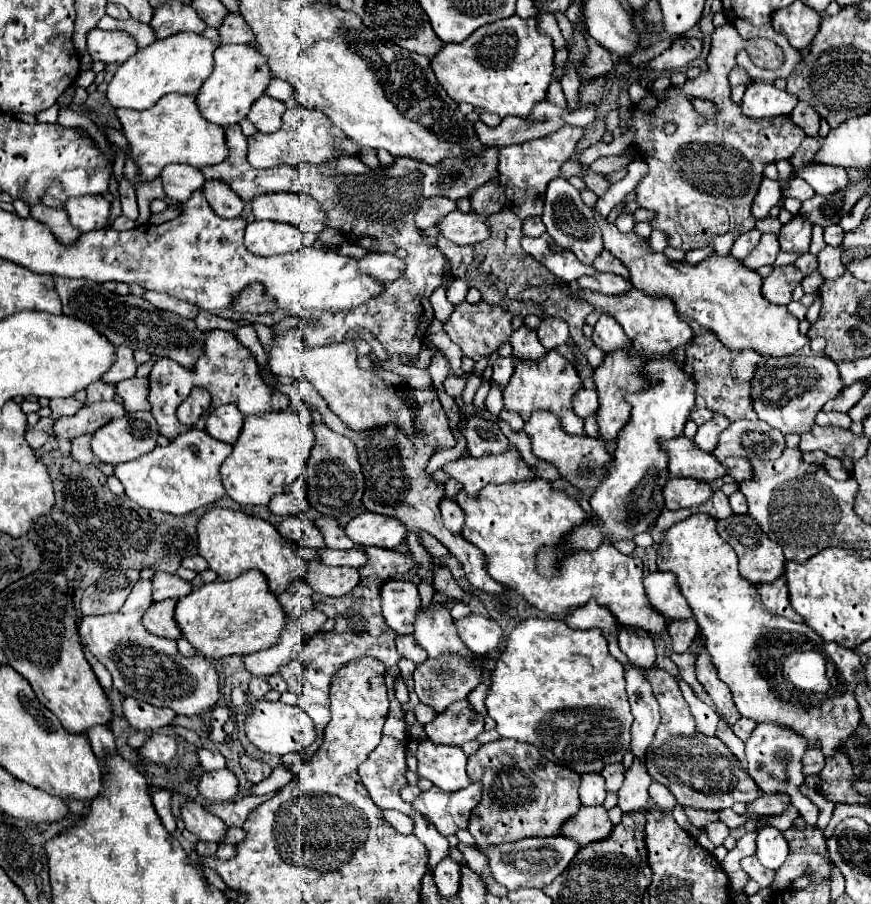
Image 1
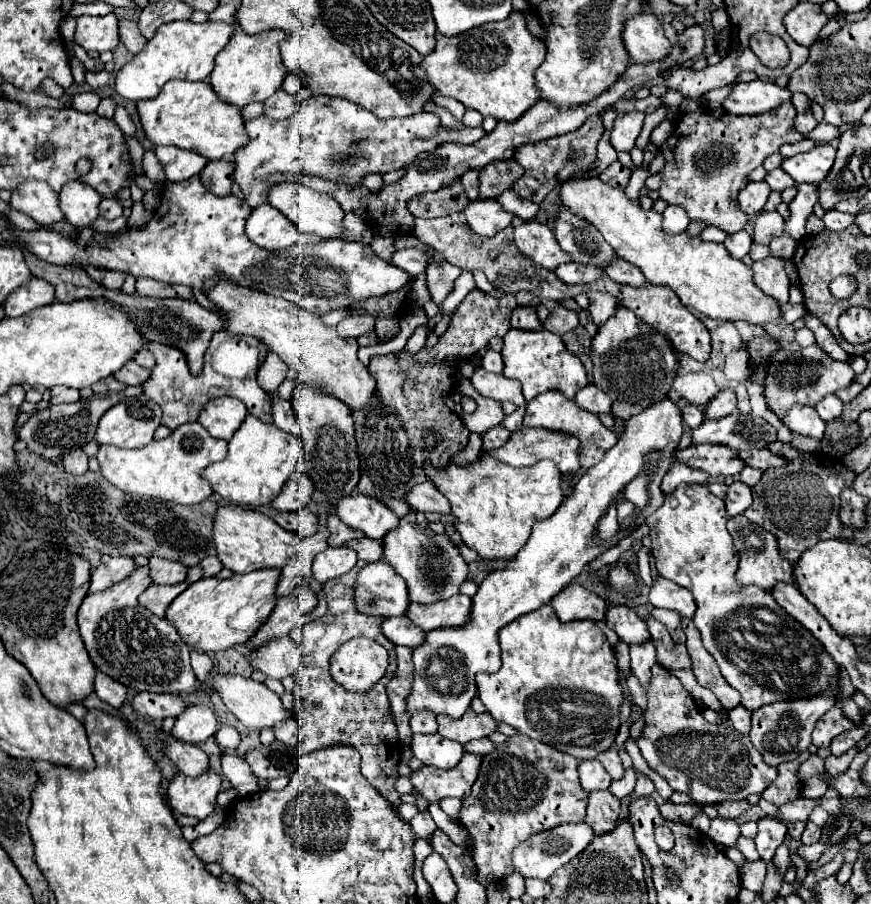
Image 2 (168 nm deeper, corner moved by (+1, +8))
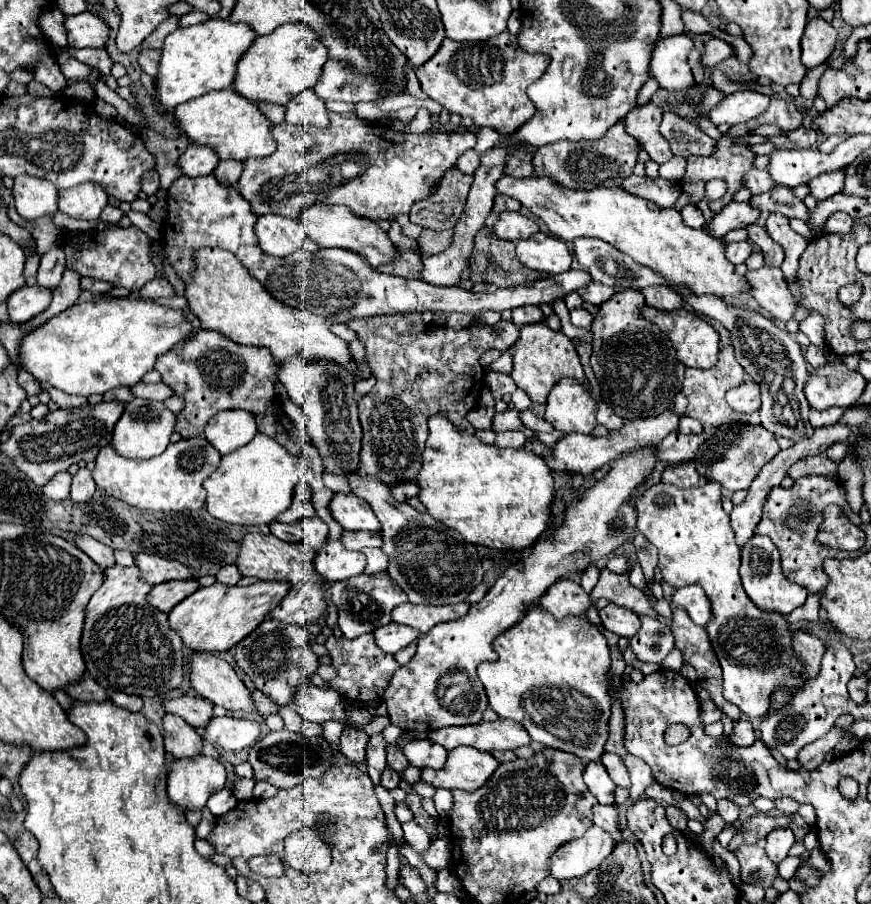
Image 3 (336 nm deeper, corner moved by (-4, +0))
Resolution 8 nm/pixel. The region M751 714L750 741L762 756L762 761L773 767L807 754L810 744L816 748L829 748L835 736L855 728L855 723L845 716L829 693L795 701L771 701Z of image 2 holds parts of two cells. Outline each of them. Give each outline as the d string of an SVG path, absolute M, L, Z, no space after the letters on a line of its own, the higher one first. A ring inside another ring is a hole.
M829 693L795 701L771 701L752 711L750 741L767 766L777 767L784 762L796 760L800 755L807 754L815 722L834 705Z
M835 704L821 716L818 722L815 722L811 744L814 744L816 748L829 748L835 736L851 728L855 728L855 723L845 716L839 704Z

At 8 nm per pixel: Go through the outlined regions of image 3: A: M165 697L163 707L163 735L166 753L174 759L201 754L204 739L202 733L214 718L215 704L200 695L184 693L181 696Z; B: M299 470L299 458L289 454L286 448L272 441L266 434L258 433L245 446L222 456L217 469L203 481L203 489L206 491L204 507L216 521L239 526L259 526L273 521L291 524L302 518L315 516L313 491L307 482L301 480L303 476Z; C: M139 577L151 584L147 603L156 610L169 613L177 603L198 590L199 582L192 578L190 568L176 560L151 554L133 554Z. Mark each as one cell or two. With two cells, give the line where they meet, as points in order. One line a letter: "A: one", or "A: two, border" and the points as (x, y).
A: two, border (165, 713), (171, 712), (180, 715), (202, 732)
B: two, border (302, 481), (294, 489), (290, 504), (276, 520)
C: two, border (191, 578), (161, 581), (151, 587)

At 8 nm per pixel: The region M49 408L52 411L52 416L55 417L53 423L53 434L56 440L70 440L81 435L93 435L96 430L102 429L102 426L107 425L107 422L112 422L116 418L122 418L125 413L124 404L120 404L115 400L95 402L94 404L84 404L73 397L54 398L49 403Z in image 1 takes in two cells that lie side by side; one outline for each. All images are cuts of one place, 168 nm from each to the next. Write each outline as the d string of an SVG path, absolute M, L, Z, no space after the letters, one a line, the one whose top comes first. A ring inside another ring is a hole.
M73 397L54 398L49 403L52 416L55 418L74 416L83 407L83 403Z
M115 400L84 404L74 416L55 418L53 434L56 440L70 440L81 435L93 435L107 422L122 418L126 413L124 404Z

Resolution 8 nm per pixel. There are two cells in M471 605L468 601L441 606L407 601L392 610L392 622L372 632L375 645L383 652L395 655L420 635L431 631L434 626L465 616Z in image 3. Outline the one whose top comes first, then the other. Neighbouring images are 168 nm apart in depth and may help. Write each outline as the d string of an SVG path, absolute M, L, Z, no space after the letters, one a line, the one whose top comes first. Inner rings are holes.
M468 601L448 605L420 605L405 602L391 612L391 620L399 625L409 626L425 634L443 622L458 620L467 614L471 603Z
M392 621L372 632L372 636L374 636L375 645L379 649L387 654L395 655L405 646L411 645L413 640L418 639L420 632Z

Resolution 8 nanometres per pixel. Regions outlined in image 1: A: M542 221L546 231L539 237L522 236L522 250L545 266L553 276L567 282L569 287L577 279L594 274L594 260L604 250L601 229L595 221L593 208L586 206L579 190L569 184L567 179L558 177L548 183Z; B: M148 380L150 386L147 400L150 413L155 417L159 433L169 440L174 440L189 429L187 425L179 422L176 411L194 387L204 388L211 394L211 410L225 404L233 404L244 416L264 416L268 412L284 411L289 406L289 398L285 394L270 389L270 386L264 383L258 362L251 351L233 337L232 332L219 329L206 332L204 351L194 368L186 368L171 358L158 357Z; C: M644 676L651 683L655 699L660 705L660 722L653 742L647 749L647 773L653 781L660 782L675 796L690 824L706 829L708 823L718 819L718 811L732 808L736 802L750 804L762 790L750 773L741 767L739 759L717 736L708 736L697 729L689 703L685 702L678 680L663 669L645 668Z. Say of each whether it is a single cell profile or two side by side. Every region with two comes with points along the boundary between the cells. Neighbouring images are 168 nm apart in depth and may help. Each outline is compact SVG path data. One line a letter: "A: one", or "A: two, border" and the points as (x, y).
A: two, border (546, 230), (548, 235), (560, 247), (570, 251), (582, 263), (592, 265)
B: one
C: two, border (684, 807), (689, 806), (696, 809), (712, 810), (717, 813)

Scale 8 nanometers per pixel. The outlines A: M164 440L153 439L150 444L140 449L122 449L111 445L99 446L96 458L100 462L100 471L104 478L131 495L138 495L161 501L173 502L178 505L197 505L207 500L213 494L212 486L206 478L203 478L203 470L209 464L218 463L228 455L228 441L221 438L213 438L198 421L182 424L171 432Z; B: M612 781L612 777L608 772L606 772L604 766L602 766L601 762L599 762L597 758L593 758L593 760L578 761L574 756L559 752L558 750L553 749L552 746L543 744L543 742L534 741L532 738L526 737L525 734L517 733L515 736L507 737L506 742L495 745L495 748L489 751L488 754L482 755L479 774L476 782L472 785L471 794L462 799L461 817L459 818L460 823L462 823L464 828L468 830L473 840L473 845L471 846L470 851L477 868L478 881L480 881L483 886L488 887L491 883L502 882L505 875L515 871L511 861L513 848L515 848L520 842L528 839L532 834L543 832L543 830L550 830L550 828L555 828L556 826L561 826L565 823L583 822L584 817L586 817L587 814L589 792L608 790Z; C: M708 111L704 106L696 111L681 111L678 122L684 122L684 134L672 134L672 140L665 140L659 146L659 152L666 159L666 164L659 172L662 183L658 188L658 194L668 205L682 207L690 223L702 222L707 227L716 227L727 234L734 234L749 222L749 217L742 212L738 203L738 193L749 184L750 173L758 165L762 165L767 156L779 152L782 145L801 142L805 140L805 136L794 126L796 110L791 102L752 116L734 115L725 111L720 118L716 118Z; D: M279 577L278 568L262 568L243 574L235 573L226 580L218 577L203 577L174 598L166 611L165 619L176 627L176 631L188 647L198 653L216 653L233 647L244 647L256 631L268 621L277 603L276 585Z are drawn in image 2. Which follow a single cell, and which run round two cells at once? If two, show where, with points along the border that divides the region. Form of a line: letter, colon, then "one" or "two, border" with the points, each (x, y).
A: one
B: two, border (579, 761), (577, 766), (579, 783), (588, 793)
C: one
D: one

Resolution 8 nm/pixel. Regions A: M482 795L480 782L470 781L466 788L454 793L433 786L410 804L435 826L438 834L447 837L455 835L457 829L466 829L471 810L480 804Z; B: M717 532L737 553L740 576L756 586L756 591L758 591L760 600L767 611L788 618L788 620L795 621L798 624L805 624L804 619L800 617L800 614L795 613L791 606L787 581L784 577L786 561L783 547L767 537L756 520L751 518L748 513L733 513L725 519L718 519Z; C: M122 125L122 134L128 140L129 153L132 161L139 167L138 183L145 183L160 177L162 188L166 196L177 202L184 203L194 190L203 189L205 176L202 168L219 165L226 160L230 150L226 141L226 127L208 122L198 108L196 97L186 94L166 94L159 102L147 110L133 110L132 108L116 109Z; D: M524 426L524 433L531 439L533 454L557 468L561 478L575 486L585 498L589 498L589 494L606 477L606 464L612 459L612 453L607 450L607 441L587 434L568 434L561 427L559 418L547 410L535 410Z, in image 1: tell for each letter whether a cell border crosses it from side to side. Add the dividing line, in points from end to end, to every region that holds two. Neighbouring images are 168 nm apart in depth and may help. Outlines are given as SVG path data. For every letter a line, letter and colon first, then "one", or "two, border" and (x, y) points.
A: one
B: two, border (783, 576), (780, 575), (771, 582), (759, 583), (756, 586)
C: two, border (201, 169), (183, 163), (168, 163), (160, 172), (160, 176)
D: one

